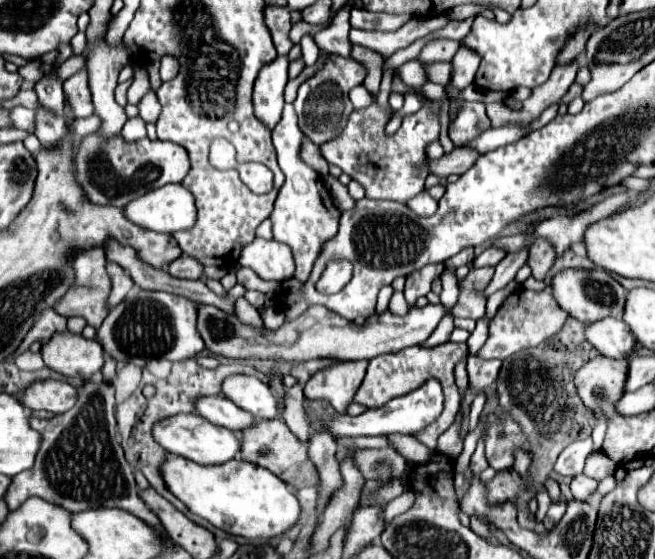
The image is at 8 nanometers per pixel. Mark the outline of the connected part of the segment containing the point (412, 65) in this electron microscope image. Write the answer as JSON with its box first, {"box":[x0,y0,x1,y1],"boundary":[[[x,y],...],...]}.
{"box":[397,59,427,87],"boundary":[[[415,59],[415,61],[407,61],[407,63],[401,65],[397,71],[399,71],[403,83],[409,85],[409,87],[423,87],[423,83],[427,83],[425,71],[423,71],[421,63],[417,63],[417,59]]]}

